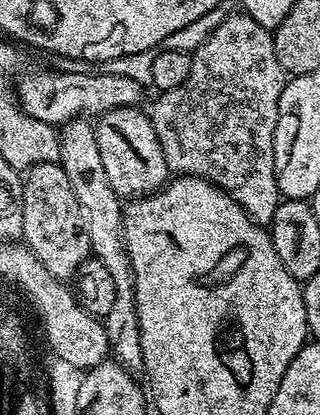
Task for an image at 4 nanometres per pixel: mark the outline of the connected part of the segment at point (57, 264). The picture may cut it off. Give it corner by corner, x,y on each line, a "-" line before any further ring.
58,162
35,164
23,177
22,240
28,249
42,262
54,278
65,282
75,277
76,269
83,260
92,256
90,234
86,234
86,222
82,222
82,210
78,210
78,198
66,178
66,170

